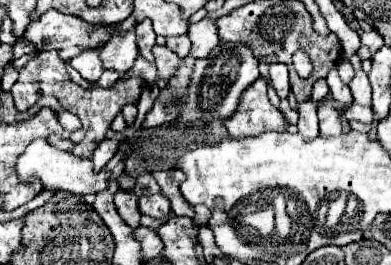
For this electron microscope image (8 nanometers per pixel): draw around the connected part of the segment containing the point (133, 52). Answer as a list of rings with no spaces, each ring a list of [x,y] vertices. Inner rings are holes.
[[[133,30],[115,34],[115,38],[109,40],[109,44],[105,44],[101,50],[103,66],[117,70],[119,74],[125,74],[129,68],[133,68],[137,56],[139,56],[139,50],[137,50],[137,40]]]

